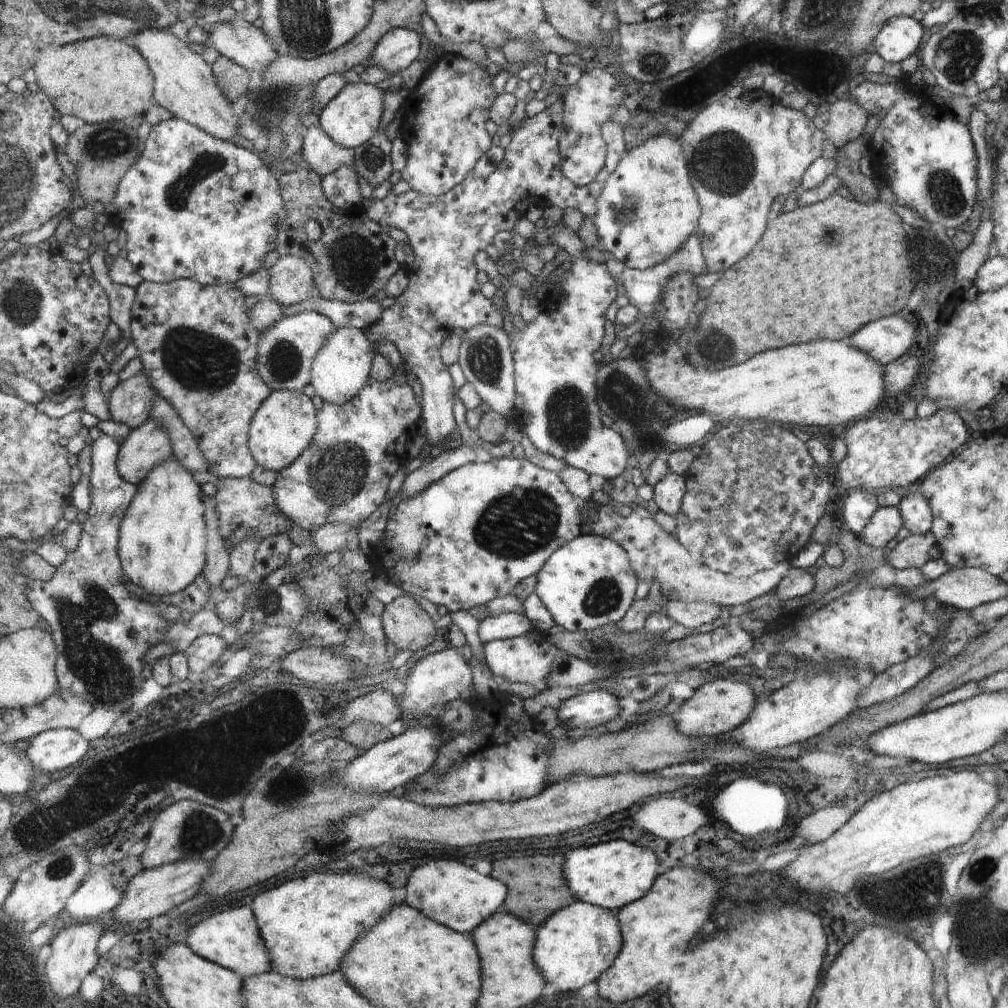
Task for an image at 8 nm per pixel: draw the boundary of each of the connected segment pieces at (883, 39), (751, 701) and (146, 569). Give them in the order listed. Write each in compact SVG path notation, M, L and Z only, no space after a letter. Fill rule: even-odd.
M900 15L886 22L872 42L872 51L878 52L886 62L900 62L914 54L924 38L920 21Z
M727 676L716 678L699 687L693 697L681 704L673 715L677 729L690 737L719 737L730 734L749 720L756 706L756 696L749 684L730 681Z
M170 457L164 465L158 465L156 469L150 473L150 476L140 485L140 492L134 499L133 505L129 508L125 521L121 526L121 559L123 560L123 567L127 578L138 586L144 587L146 590L152 592L155 600L161 602L163 598L168 595L173 595L183 590L186 590L196 579L204 572L206 562L208 562L208 532L206 532L206 504L204 504L205 490L201 482L194 476L194 473L182 462L174 457Z

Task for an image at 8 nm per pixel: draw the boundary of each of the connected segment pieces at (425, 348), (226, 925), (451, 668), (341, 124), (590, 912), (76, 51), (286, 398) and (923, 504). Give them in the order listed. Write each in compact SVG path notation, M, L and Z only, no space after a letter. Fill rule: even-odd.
M561 98L558 101L554 102L551 106L542 109L536 116L526 117L520 128L516 130L512 130L512 139L510 140L510 144L506 146L505 155L502 159L502 162L498 165L498 168L487 176L485 179L476 178L469 174L464 181L461 182L460 185L456 185L452 190L449 190L446 194L441 194L440 196L430 196L425 194L420 194L416 192L414 189L407 191L405 193L401 193L400 195L394 194L390 191L386 198L382 199L380 204L376 204L378 206L378 210L384 210L385 213L383 216L385 218L380 218L383 224L387 226L396 227L402 229L402 232L405 232L408 236L409 244L414 251L415 260L410 266L406 267L407 276L409 277L409 283L406 287L406 290L395 298L396 303L390 306L387 309L383 309L380 318L373 324L365 329L365 337L370 339L370 342L374 342L377 346L379 343L383 343L384 341L388 341L396 345L398 352L401 354L401 357L404 360L404 365L410 367L413 372L418 377L422 385L422 418L424 418L424 424L426 426L426 437L429 439L429 442L433 444L438 444L438 440L444 440L446 436L450 436L452 434L452 430L456 428L456 422L454 422L454 414L452 414L452 404L454 404L454 384L452 384L452 378L450 378L450 374L448 374L448 368L446 368L446 364L443 360L440 360L440 346L442 346L442 342L444 342L444 336L448 336L450 332L452 332L452 328L450 326L456 326L456 328L460 328L460 324L468 324L468 328L473 328L474 325L481 324L489 324L493 327L502 328L503 326L503 316L501 312L497 309L497 306L493 304L491 299L486 299L484 295L480 292L480 284L476 280L477 268L474 262L474 255L478 251L484 251L484 248L488 246L488 244L492 244L492 238L496 236L496 232L498 230L508 230L511 231L514 228L514 224L516 224L516 220L525 216L524 212L526 212L526 208L528 208L528 204L532 204L534 200L534 196L532 194L536 194L536 198L542 198L546 192L546 188L550 188L550 204L552 206L556 206L556 208L560 208L560 210L564 209L576 209L580 211L585 216L593 217L597 213L597 198L601 196L602 192L604 192L606 181L609 180L610 174L617 169L617 166L620 164L622 158L626 156L627 148L625 146L625 140L623 137L623 126L620 124L613 122L611 119L608 119L601 128L601 135L603 136L604 142L607 144L607 155L605 156L604 166L598 172L597 177L589 184L578 187L575 183L570 182L569 178L565 177L564 169L563 169L563 160L560 155L560 133L562 130L564 118L564 103L561 101Z
M248 905L237 906L204 919L190 928L187 943L204 958L246 977L258 976L272 970L271 956L265 940L261 937L256 915Z
M446 649L419 659L411 664L408 685L399 698L399 703L403 708L403 719L418 720L422 714L432 712L434 706L449 705L452 700L462 698L470 692L472 684L472 667L464 661L460 650Z
M372 83L345 84L341 92L319 114L320 125L335 143L356 150L374 136L374 132L380 124L380 116L384 110L382 96L384 96L384 92Z
M580 900L574 901L565 909L557 910L536 929L539 930L538 942L533 950L533 958L537 969L547 982L554 982L558 990L564 990L564 992L574 992L590 982L597 982L600 974L606 972L616 960L624 942L616 912Z
M94 37L66 46L47 46L32 67L40 91L49 94L60 116L74 115L86 123L130 121L154 104L156 78L136 45L115 37Z
M273 391L256 410L249 428L249 449L262 468L286 469L310 446L316 434L316 408L303 391Z
M918 491L902 492L901 501L897 507L901 511L905 527L912 535L923 535L931 530L933 512L928 499L920 495Z

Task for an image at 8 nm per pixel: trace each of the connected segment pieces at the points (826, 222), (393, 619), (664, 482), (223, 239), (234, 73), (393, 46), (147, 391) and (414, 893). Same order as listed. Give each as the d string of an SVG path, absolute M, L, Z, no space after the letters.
M832 193L824 201L814 203L807 207L798 207L794 211L785 214L775 214L769 222L764 236L758 241L756 248L741 261L730 266L724 271L723 276L712 286L710 295L704 300L704 309L699 312L699 320L696 326L697 334L691 339L687 349L687 361L695 367L707 368L709 371L719 371L726 367L740 365L746 358L770 350L770 348L782 348L788 344L802 344L810 340L822 340L830 338L831 341L847 342L852 334L856 333L860 326L870 321L877 321L882 316L896 315L908 302L908 296L912 294L912 272L908 262L908 240L906 230L900 220L900 215L894 212L893 206L886 201L878 200L870 204L860 203L854 199L842 197Z
M408 594L402 595L392 602L385 604L381 621L386 640L395 646L396 652L412 650L415 653L432 644L436 636L436 628L434 628L432 618Z
M674 472L668 473L662 480L653 486L653 501L658 505L658 510L675 516L684 504L686 490L684 475Z
M175 116L167 121L162 121L159 125L152 126L148 137L140 160L121 182L121 188L116 197L118 213L114 217L120 227L124 228L127 232L128 242L126 247L129 252L128 257L145 280L169 283L181 278L189 278L200 281L206 286L225 285L235 283L240 278L244 278L244 276L260 270L263 267L262 264L264 264L266 254L270 250L276 250L276 247L272 246L272 240L277 240L278 222L284 218L284 206L282 206L282 198L280 198L280 192L278 192L280 190L278 182L276 182L274 174L264 166L264 162L254 152L250 152L250 150L243 147L238 147L234 142L222 140L206 132L203 128L184 120L182 117Z
M221 55L213 65L222 90L231 98L232 102L242 94L250 92L248 82L250 72L234 62L234 59Z
M404 27L389 29L378 41L368 64L382 67L391 77L417 60L420 46L417 32Z
M142 372L121 381L108 396L113 414L112 420L135 429L152 418L151 414L158 391L147 373Z
M430 860L410 874L405 886L406 904L422 911L434 922L442 923L460 934L473 934L473 930L489 920L508 898L509 887L490 875L482 876L470 864L454 860Z

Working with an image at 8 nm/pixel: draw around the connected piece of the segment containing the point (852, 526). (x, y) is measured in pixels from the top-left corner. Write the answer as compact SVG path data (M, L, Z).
M857 490L844 500L844 522L849 530L859 535L864 532L865 526L870 522L879 507L877 493L867 490Z

